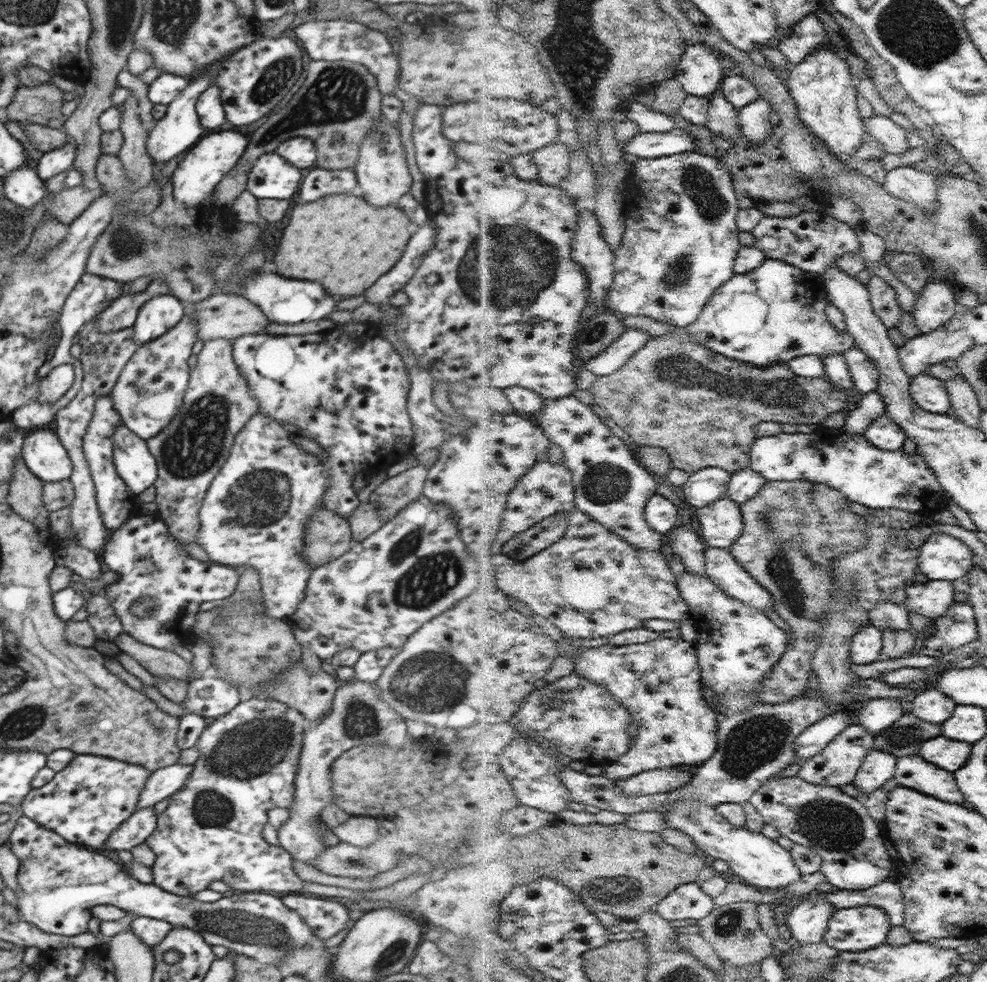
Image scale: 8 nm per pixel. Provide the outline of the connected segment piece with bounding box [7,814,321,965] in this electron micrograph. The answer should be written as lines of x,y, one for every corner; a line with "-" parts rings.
23,814
16,819
15,827
10,833
7,844
20,860
17,872
17,882
20,888
15,892
17,910
21,918
47,934
70,937
87,933
87,924
92,918
91,908
101,904
109,904
126,913
133,912
134,916
165,920
174,926
191,928
190,930
194,930
196,934
200,934
206,940
206,944
225,946
230,950
230,955
244,955
253,958
256,960
256,964
268,962
278,965
289,948
321,945
320,939
314,937
314,933
310,931
307,923
295,910
288,908
283,903
282,896
278,896
278,894
264,891
229,893
220,900
211,903
175,895
162,890
154,883
142,884
138,882
122,869
123,864
118,864
118,862
98,853
98,850
92,851
87,846
68,842
54,831
41,827

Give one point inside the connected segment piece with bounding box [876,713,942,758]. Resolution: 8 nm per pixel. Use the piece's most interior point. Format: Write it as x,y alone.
905,738

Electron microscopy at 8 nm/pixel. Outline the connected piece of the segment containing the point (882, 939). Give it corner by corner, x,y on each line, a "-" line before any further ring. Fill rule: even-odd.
879,906
838,909
829,924
825,941
842,951
862,952
889,942
893,929
889,912

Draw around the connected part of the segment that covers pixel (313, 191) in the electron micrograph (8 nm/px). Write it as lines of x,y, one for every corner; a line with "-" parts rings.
315,165
316,170
304,173
304,180
300,184
298,202
314,202
326,194
352,194
354,186
358,184
355,170
346,168
344,170
322,169

